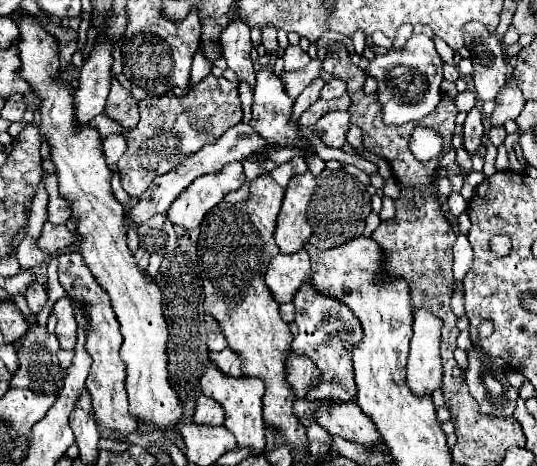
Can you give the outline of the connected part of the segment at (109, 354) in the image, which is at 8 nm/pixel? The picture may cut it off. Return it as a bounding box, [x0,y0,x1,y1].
[58,253,138,441]

